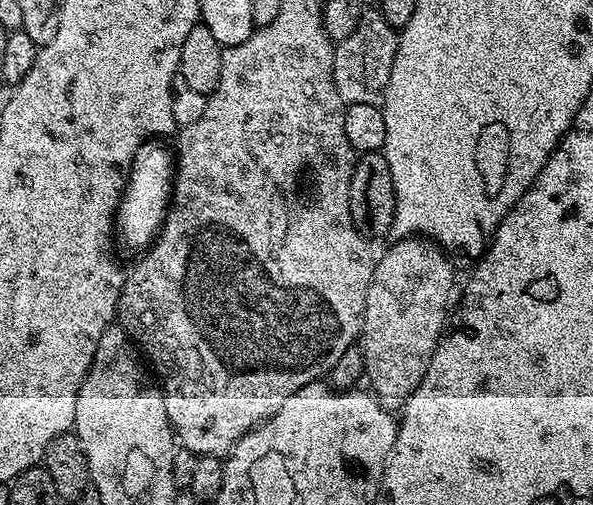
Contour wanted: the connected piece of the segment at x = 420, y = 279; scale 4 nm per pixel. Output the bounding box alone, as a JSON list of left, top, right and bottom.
[360,237,454,409]

